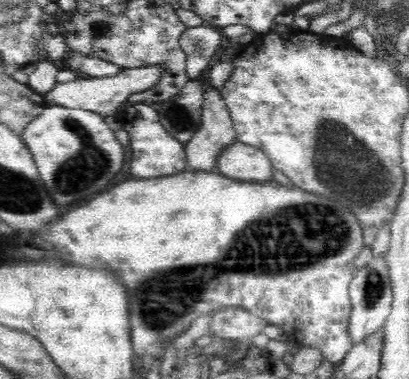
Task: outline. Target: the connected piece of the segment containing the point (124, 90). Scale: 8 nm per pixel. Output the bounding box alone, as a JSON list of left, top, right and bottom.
[44,66,163,116]

